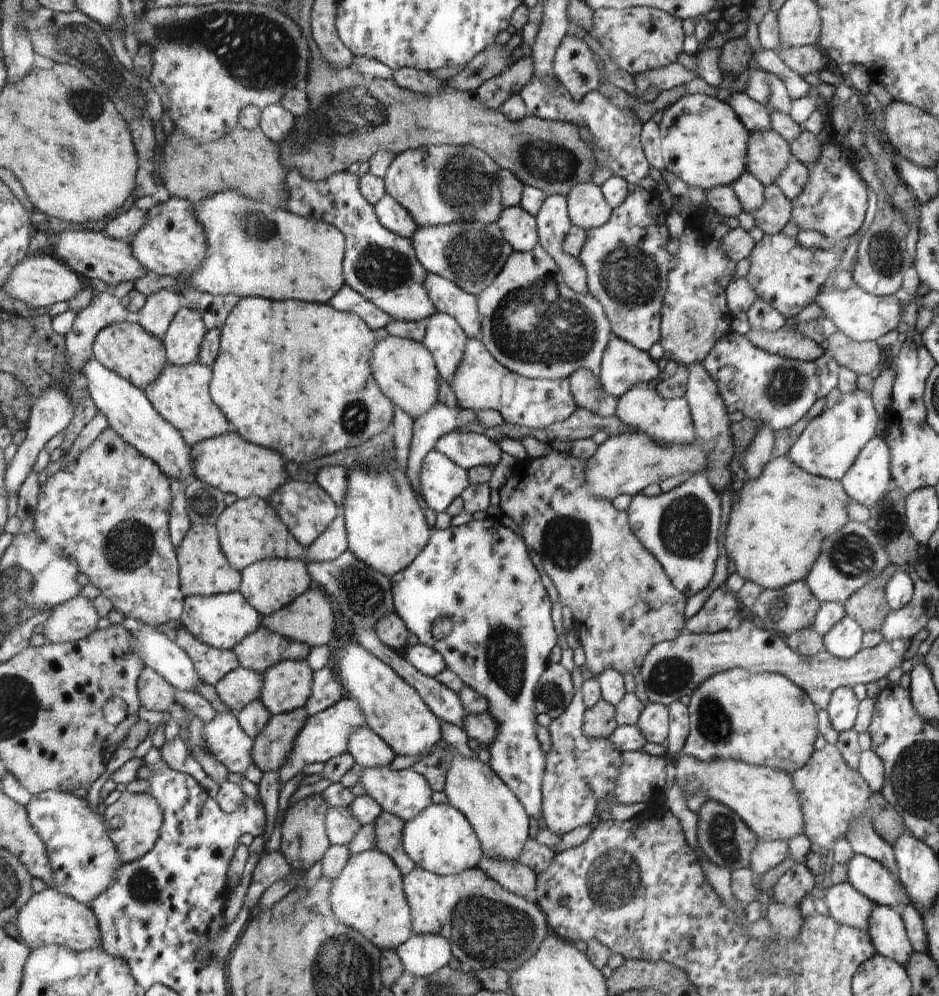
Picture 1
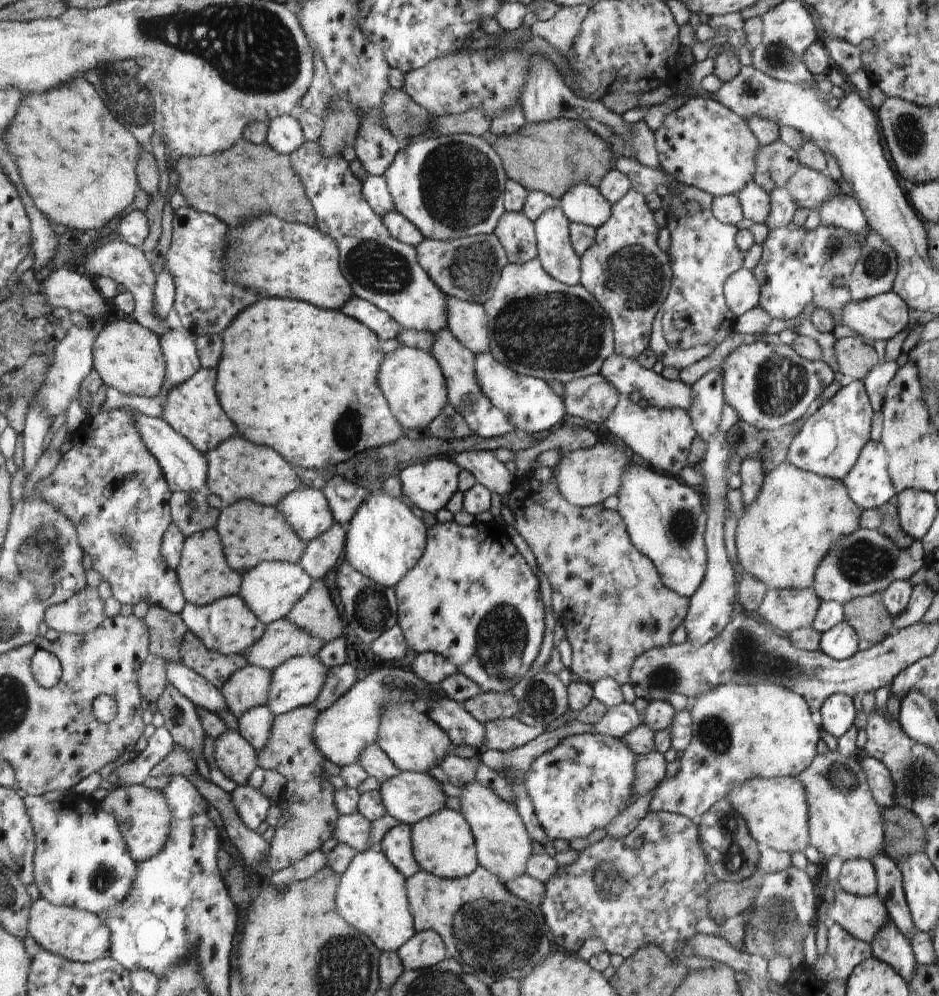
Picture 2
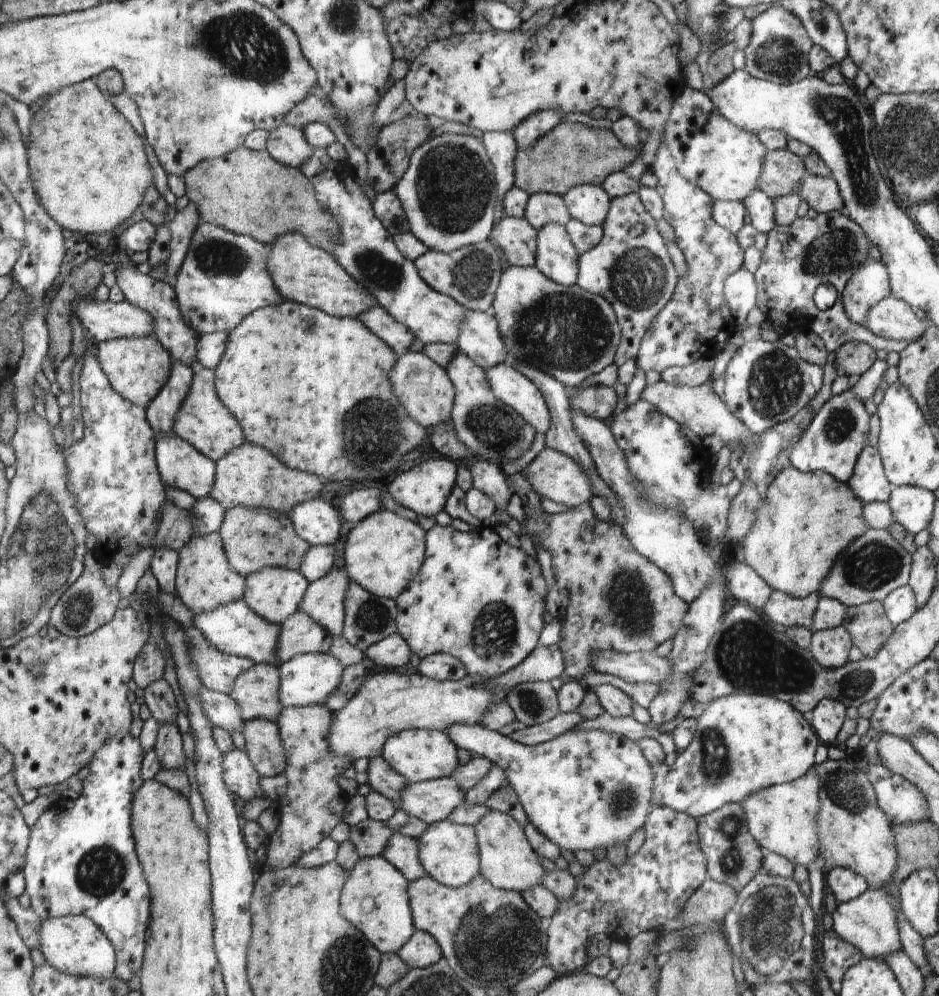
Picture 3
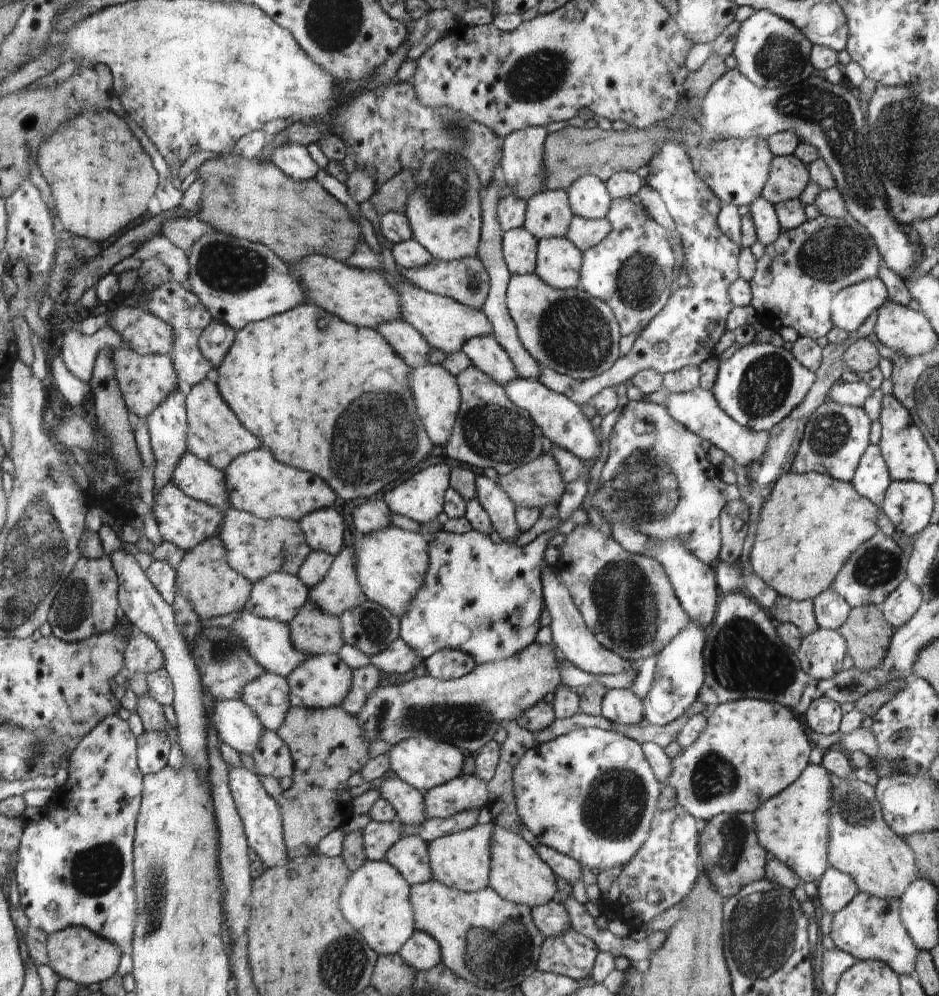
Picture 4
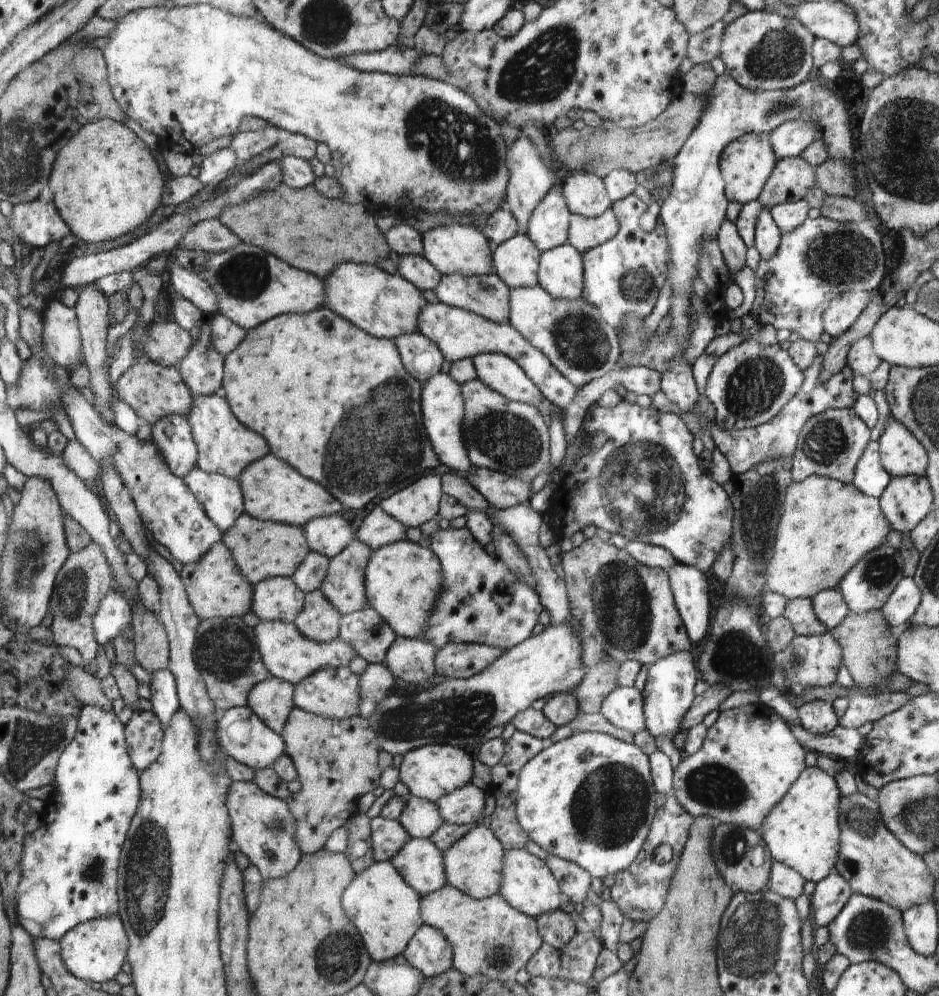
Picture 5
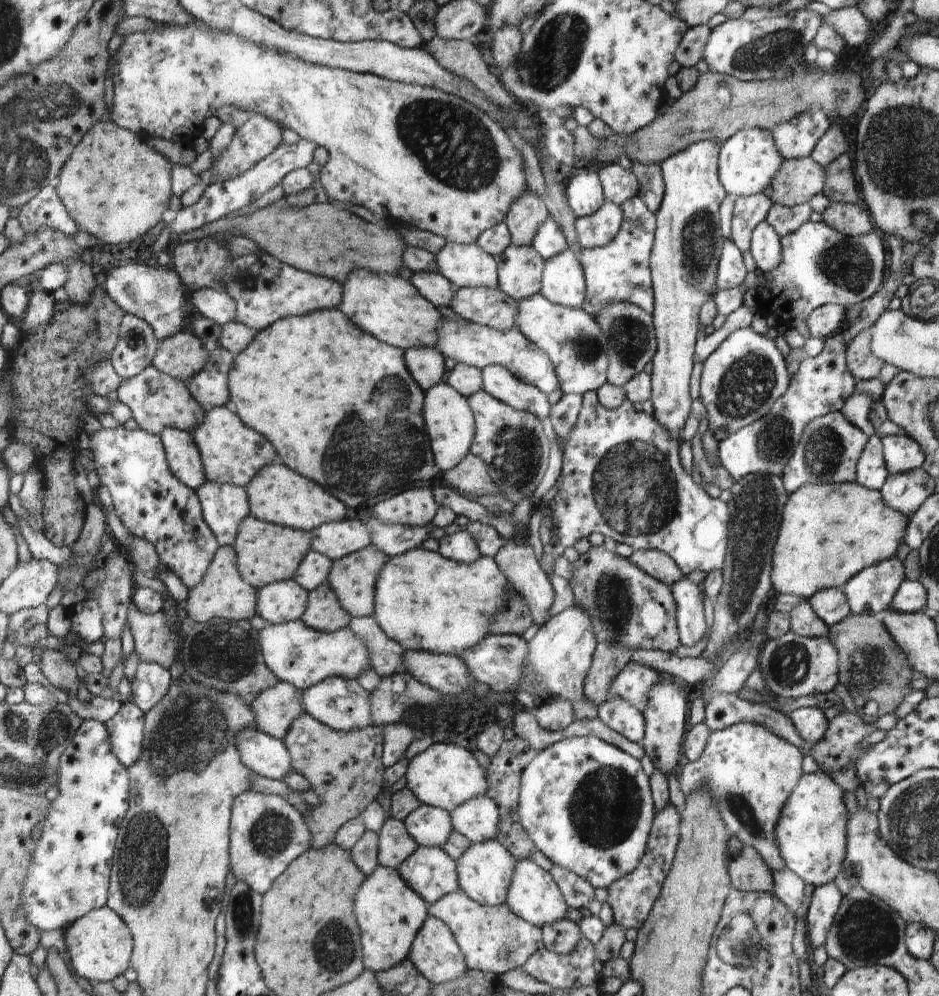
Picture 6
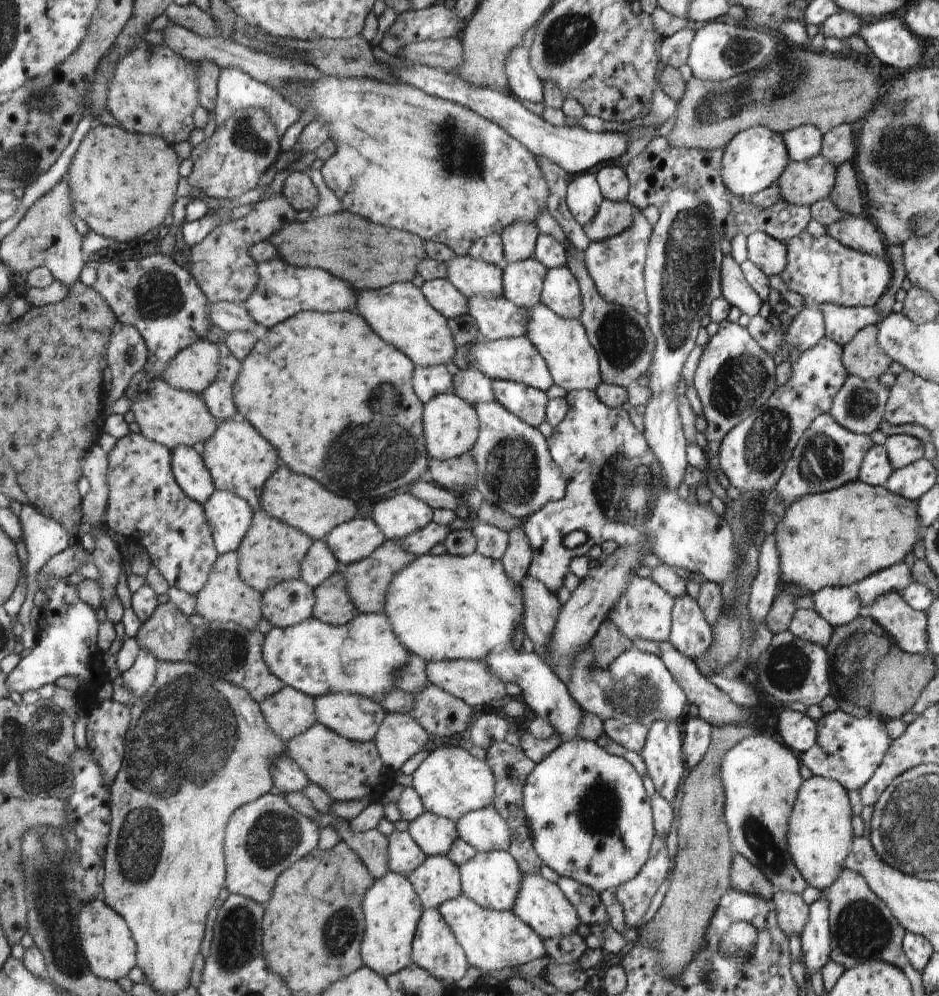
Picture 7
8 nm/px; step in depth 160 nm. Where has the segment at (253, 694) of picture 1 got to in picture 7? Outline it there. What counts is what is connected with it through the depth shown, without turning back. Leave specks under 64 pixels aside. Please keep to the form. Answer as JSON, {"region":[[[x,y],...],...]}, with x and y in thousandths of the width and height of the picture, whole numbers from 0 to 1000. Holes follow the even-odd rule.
{"region":[[[309,688],[281,702],[278,710],[284,728],[302,744],[322,738],[339,723],[335,702]]]}

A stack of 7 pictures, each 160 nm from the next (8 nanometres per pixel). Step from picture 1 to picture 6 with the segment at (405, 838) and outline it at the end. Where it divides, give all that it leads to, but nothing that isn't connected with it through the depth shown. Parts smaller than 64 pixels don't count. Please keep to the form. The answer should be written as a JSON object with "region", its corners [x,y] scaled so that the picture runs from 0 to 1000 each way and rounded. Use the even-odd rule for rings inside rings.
{"region":[[[528,843],[502,846],[498,853],[485,864],[489,894],[513,909],[532,909],[540,905],[540,896],[547,883],[548,866],[545,857]]]}

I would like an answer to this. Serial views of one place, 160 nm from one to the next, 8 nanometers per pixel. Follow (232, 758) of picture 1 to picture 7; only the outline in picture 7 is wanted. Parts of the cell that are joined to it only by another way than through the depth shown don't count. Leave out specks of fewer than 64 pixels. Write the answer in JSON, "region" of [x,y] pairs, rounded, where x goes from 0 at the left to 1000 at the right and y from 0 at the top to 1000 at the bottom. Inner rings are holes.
{"region":[[[291,794],[252,811],[241,829],[241,892],[245,897],[268,900],[283,908],[288,904],[294,882],[340,849],[343,832],[335,824],[315,815],[305,800]]]}

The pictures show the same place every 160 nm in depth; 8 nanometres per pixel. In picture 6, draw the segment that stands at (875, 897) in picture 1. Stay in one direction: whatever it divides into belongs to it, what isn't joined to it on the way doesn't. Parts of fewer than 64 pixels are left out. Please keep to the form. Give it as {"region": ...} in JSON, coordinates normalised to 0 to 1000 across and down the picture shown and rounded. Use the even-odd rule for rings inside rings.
{"region":[[[888,885],[878,888],[876,891],[871,890],[867,894],[865,907],[856,922],[860,932],[860,942],[867,953],[880,947],[882,936],[889,927],[898,904],[899,900]]]}

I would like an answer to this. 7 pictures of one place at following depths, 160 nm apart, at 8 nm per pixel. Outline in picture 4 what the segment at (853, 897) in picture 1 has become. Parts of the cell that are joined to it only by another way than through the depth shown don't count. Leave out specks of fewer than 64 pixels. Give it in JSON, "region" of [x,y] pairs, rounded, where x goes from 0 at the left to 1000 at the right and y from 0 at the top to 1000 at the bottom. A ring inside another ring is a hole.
{"region":[[[915,896],[896,915],[887,918],[885,936],[890,953],[911,960],[912,964],[941,965],[957,979],[973,979],[979,953],[961,925],[961,905]]]}

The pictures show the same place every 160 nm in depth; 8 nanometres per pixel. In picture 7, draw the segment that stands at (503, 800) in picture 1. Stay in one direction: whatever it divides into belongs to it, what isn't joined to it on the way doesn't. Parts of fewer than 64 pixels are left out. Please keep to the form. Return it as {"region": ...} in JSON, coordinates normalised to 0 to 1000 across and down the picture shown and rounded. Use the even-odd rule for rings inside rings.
{"region":[[[576,878],[558,879],[556,894],[548,904],[545,915],[554,921],[554,924],[565,929],[580,944],[605,940],[618,928],[617,917],[613,916],[612,909],[604,903],[603,898],[599,898],[599,893],[594,888],[578,882]]]}

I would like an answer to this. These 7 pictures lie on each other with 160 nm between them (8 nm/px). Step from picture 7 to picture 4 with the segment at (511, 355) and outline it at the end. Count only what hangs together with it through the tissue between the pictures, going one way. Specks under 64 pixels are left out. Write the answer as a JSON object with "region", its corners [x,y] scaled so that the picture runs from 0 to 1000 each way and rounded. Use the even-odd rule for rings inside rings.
{"region":[[[710,145],[705,152],[696,155],[689,167],[689,185],[701,192],[705,203],[710,207],[719,223],[720,235],[725,240],[729,258],[735,262],[735,288],[721,289],[720,297],[716,297],[716,305],[711,305],[707,313],[702,313],[690,324],[673,349],[641,377],[616,383],[589,369],[574,367],[574,384],[590,394],[604,398],[618,409],[629,404],[642,390],[656,390],[684,371],[694,370],[706,377],[744,367],[753,359],[763,357],[760,349],[776,330],[774,317],[782,308],[778,304],[777,287],[788,279],[786,260],[790,249],[777,241],[765,227],[765,215],[769,206],[766,199],[743,179],[736,158],[724,145]],[[383,241],[377,255],[368,261],[377,268],[401,271],[424,293],[428,301],[428,321],[438,325],[455,342],[460,349],[470,351],[475,356],[492,351],[493,345],[505,338],[522,338],[527,332],[526,326],[512,311],[493,306],[490,302],[479,298],[457,294],[443,287],[423,283],[416,276],[409,273],[407,263],[394,251],[389,241]]]}

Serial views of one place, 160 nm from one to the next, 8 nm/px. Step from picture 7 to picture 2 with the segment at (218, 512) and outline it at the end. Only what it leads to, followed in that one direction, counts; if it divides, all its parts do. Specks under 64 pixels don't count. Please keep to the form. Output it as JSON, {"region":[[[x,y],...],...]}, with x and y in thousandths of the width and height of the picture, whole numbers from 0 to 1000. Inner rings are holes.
{"region":[[[141,411],[141,414],[147,422],[147,430],[149,430],[149,436],[151,436],[155,447],[174,468],[183,493],[185,495],[192,493],[208,494],[220,491],[224,471],[218,456],[209,450],[198,438],[188,434],[175,420],[158,418],[155,414],[149,414],[149,412]]]}

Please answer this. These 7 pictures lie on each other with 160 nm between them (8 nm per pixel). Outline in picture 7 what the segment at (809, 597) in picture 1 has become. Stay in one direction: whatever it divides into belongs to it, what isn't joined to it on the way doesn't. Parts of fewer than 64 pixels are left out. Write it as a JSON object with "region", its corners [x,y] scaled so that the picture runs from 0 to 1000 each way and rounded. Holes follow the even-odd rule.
{"region":[[[849,610],[838,633],[854,643],[865,644],[879,652],[888,637],[888,629],[867,610]]]}

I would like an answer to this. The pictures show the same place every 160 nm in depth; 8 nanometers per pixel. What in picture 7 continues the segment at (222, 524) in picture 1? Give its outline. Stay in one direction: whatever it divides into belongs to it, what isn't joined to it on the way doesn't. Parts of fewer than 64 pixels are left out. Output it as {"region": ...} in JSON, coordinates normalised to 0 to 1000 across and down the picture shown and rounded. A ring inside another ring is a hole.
{"region":[[[279,510],[272,512],[266,532],[260,537],[258,548],[253,552],[255,579],[268,590],[277,591],[277,594],[302,583],[319,581],[322,561],[333,544],[327,535],[288,518]]]}

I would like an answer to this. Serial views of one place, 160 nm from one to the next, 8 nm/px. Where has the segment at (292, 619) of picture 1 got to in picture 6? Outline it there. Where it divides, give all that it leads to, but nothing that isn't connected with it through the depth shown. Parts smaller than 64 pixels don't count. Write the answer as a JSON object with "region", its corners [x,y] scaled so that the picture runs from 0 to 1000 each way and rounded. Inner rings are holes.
{"region":[[[393,548],[356,564],[347,586],[356,592],[362,607],[374,616],[374,619],[398,618],[399,586],[403,584],[404,575],[412,567],[414,561],[411,555],[405,554],[398,548]]]}

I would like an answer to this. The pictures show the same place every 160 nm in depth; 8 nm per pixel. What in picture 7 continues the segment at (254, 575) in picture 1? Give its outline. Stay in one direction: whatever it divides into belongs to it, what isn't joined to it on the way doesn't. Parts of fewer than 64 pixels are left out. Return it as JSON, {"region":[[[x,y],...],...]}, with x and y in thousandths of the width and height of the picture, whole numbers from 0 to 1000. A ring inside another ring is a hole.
{"region":[[[322,581],[296,585],[281,593],[281,620],[292,630],[313,630],[334,618],[335,591]]]}

